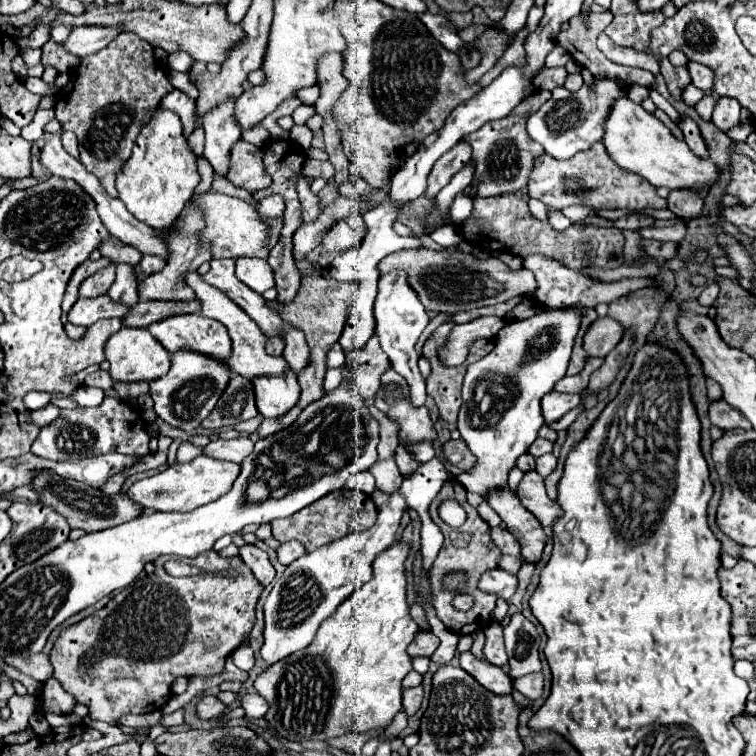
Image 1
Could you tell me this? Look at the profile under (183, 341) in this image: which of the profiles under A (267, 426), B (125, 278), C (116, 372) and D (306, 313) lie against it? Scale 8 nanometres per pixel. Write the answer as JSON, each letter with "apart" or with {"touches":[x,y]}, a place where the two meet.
{"A":"apart","B":"apart","C":{"touches":[158,341]},"D":"apart"}

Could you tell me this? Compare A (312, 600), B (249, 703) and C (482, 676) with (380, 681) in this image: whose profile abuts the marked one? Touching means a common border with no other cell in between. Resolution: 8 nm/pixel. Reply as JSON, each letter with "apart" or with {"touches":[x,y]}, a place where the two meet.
{"A":{"touches":[336,608]},"B":{"touches":[265,700]},"C":"apart"}

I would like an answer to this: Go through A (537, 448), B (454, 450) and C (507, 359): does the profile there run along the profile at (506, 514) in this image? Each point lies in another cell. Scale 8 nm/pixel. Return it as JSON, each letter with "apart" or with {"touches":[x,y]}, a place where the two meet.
{"A":"apart","B":"apart","C":{"touches":[494,489]}}

